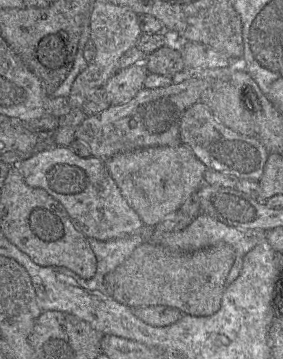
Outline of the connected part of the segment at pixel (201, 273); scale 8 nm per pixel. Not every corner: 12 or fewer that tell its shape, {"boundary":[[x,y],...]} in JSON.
{"boundary":[[144,242],[104,286],[130,308],[211,316],[236,253]]}

